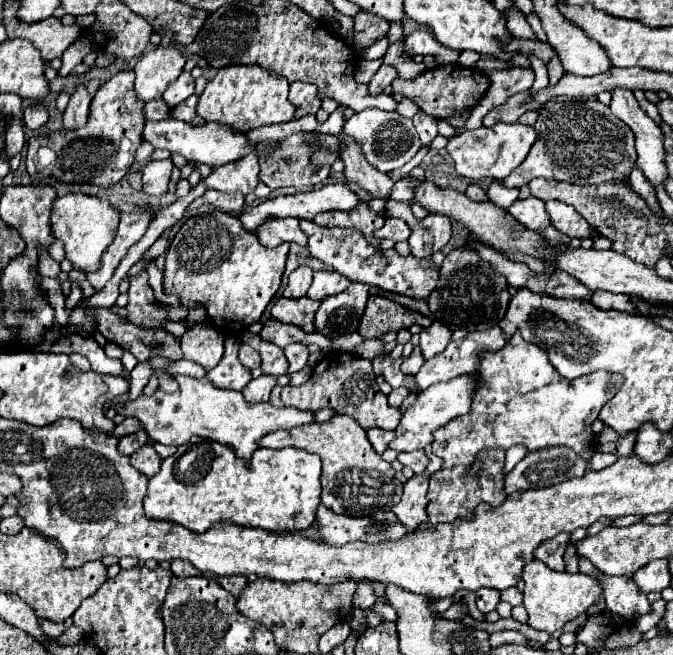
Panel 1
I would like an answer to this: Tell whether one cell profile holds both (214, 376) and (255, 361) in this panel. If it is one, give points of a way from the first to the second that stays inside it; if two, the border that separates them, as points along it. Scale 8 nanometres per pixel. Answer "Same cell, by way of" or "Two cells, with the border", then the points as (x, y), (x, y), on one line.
Two cells, with the border (242, 343), (238, 347), (239, 360), (241, 361), (241, 364), (243, 364), (243, 366), (246, 366), (247, 368), (249, 368), (249, 370), (252, 370)

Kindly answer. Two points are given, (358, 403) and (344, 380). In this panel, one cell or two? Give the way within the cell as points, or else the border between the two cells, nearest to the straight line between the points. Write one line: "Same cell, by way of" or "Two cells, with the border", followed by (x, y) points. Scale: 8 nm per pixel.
Same cell, by way of (348, 391)

